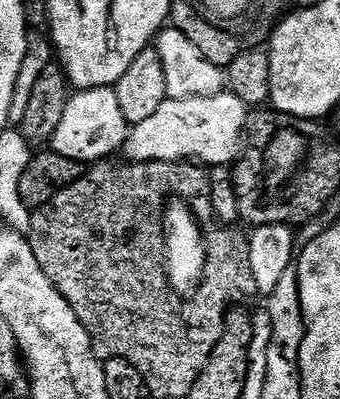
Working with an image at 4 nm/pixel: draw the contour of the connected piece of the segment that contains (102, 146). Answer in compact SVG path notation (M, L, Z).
M113 87L87 88L73 93L64 110L64 119L56 126L52 141L53 151L64 154L64 158L76 158L83 162L102 162L114 151L125 145L128 123L120 110L120 103Z

